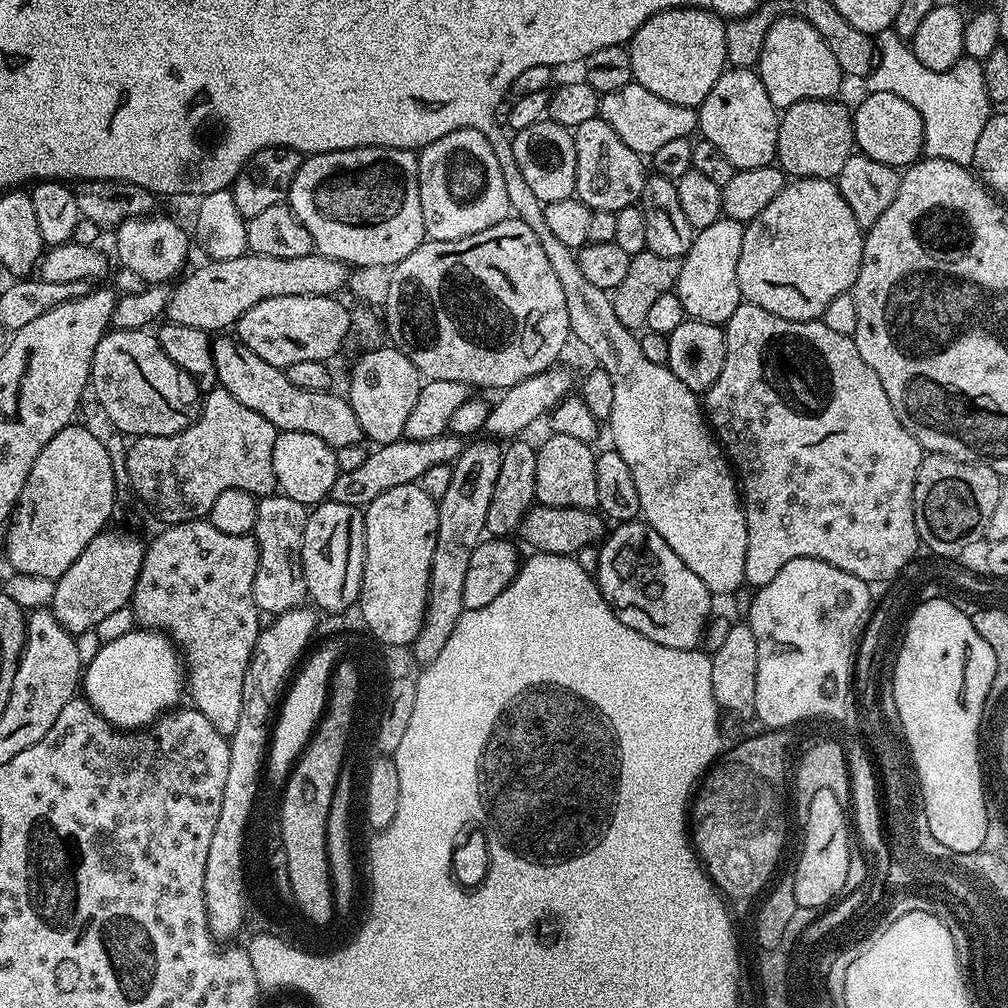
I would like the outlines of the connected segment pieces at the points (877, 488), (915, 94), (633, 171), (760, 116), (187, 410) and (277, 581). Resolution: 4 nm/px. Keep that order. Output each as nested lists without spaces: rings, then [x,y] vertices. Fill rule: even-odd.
[[[742,302],[724,328],[724,341],[726,362],[722,362],[722,374],[718,374],[718,382],[708,388],[702,404],[706,409],[707,422],[722,445],[742,489],[746,518],[744,584],[752,590],[766,586],[766,582],[770,582],[770,578],[774,578],[774,574],[778,574],[778,570],[782,570],[782,566],[794,558],[818,558],[822,562],[830,562],[830,566],[838,566],[838,570],[846,570],[846,574],[854,574],[860,572],[860,556],[915,557],[921,542],[916,533],[912,499],[918,466],[924,461],[926,453],[914,434],[910,434],[902,422],[898,422],[898,414],[894,414],[894,406],[890,406],[890,398],[886,398],[886,390],[882,390],[878,374],[874,374],[874,370],[862,362],[855,339],[830,330],[823,319],[787,320],[778,318],[778,314],[770,314],[770,310],[762,310],[762,306]]]
[[[894,30],[875,33],[874,43],[876,62],[866,77],[867,91],[898,94],[898,98],[906,98],[906,102],[910,102],[910,106],[922,114],[925,157],[971,165],[974,146],[978,146],[978,134],[982,134],[982,126],[986,126],[994,112],[986,94],[981,61],[965,58],[950,66],[950,70],[939,72],[922,66],[911,47]]]
[[[599,116],[582,122],[574,129],[574,154],[576,155],[575,199],[582,201],[593,212],[617,212],[633,207],[644,193],[646,164],[642,157]],[[645,168],[645,172],[644,172]]]
[[[729,67],[698,106],[699,135],[714,142],[736,170],[766,166],[775,161],[779,125],[780,112],[766,95],[760,73],[750,68]]]
[[[118,328],[105,332],[94,350],[91,395],[96,395],[108,420],[128,438],[169,436],[192,425],[200,415],[202,389],[170,358],[151,331],[142,328]]]
[[[283,494],[259,497],[258,518],[254,522],[251,535],[256,538],[258,546],[258,570],[254,574],[254,602],[261,613],[275,618],[286,610],[294,610],[305,603],[308,595],[304,567],[302,566],[302,538],[306,530],[309,509],[302,502],[294,502],[294,498]]]

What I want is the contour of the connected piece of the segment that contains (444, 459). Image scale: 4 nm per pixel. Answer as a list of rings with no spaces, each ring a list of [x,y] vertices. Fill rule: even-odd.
[[[445,434],[425,440],[401,438],[389,444],[373,447],[368,453],[366,462],[362,462],[362,466],[337,475],[330,493],[331,499],[342,502],[346,506],[363,509],[370,502],[374,502],[378,494],[386,494],[386,490],[394,490],[394,486],[417,483],[422,478],[422,474],[426,474],[426,470],[430,470],[431,467],[452,464],[459,458],[465,445],[461,437]]]

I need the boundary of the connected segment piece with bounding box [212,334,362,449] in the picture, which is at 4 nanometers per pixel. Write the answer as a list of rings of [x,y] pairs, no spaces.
[[[220,334],[212,340],[212,361],[216,371],[216,384],[226,389],[242,406],[258,410],[266,422],[276,427],[277,433],[305,432],[322,438],[331,448],[359,444],[362,433],[354,410],[343,395],[335,396],[335,391],[301,390],[290,382],[287,371],[270,366],[254,350],[250,350],[232,334]]]

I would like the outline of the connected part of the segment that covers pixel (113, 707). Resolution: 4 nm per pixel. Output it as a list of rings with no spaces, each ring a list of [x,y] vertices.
[[[134,630],[114,638],[114,642],[100,644],[93,654],[92,661],[87,661],[82,672],[82,696],[89,700],[115,728],[121,730],[143,730],[156,721],[165,712],[175,709],[181,703],[180,695],[186,692],[186,668],[178,655],[178,648],[165,633],[155,630]]]

